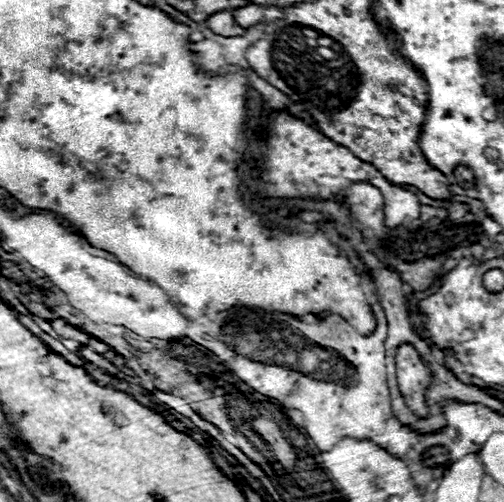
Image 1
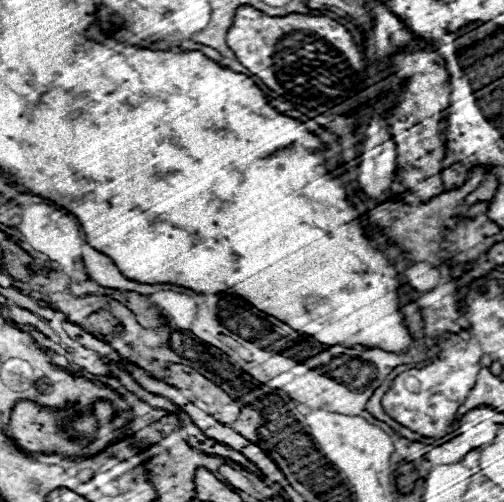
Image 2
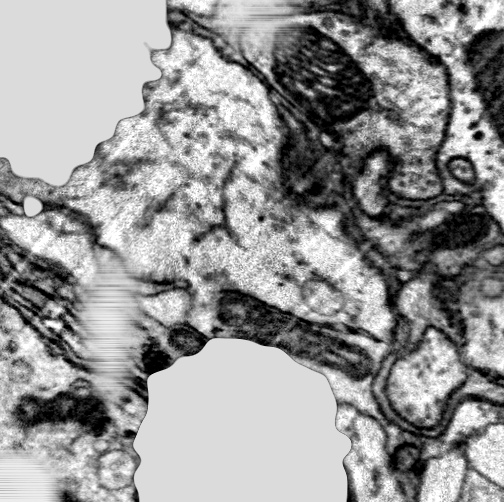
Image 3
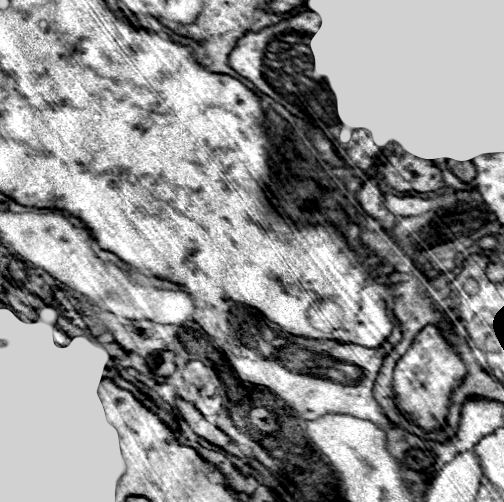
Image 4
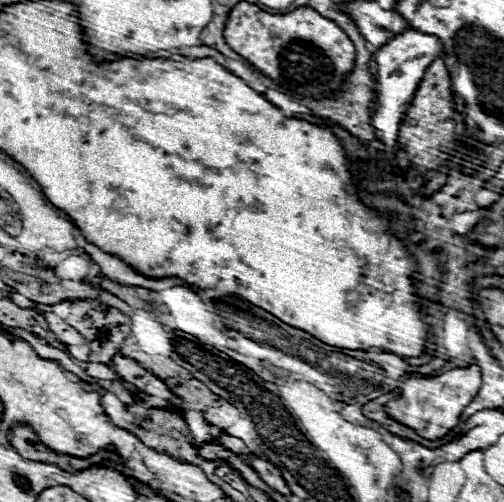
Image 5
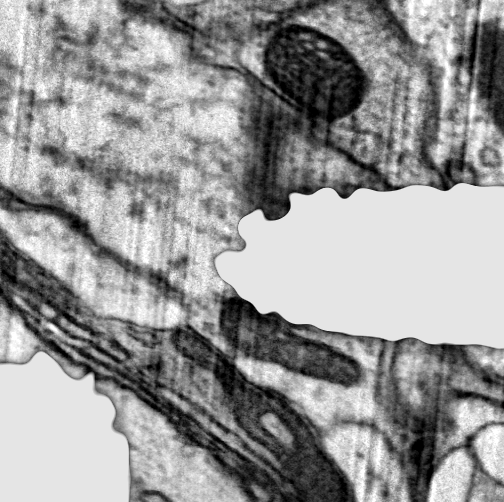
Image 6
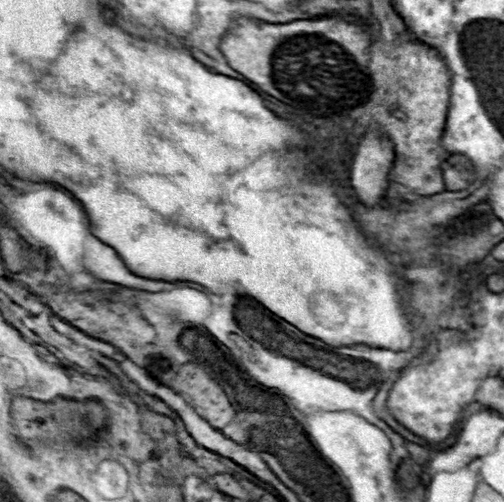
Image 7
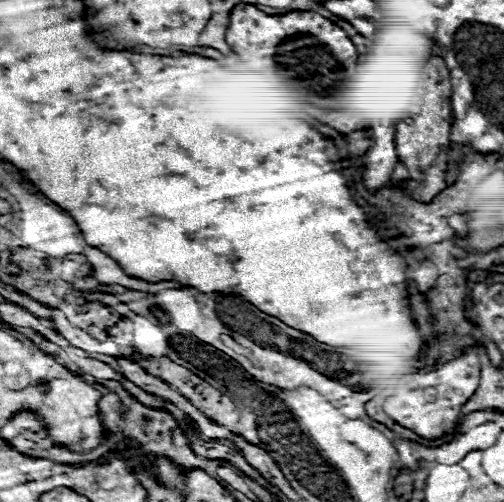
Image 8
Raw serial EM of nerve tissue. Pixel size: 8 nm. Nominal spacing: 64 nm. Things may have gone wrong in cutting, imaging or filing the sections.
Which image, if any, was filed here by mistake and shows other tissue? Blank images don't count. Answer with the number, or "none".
none

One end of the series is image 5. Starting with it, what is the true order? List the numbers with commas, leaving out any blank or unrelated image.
5, 8, 2, 7, 3, 4, 6, 1

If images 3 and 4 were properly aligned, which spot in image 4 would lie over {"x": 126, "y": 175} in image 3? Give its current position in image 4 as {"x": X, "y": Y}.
{"x": 120, "y": 185}

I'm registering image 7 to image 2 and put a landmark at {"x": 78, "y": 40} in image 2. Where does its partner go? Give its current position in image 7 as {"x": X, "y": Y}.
{"x": 71, "y": 30}

